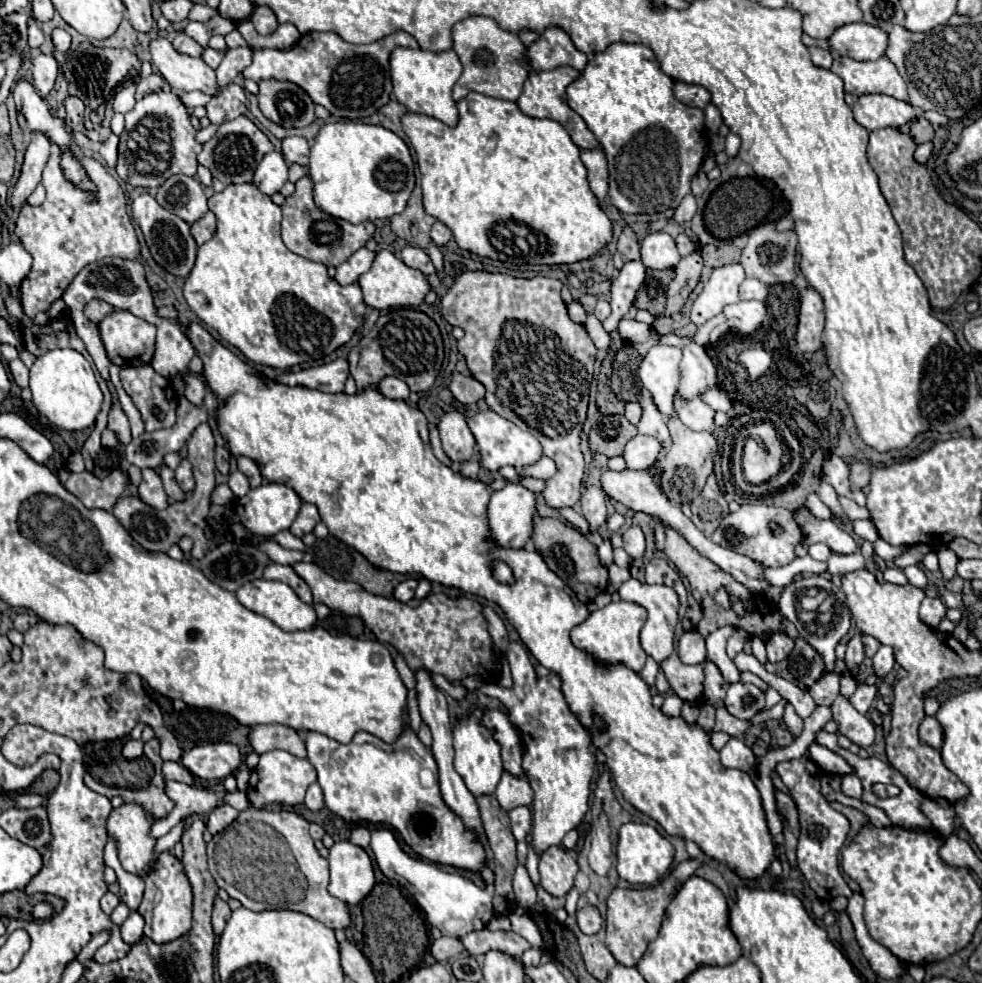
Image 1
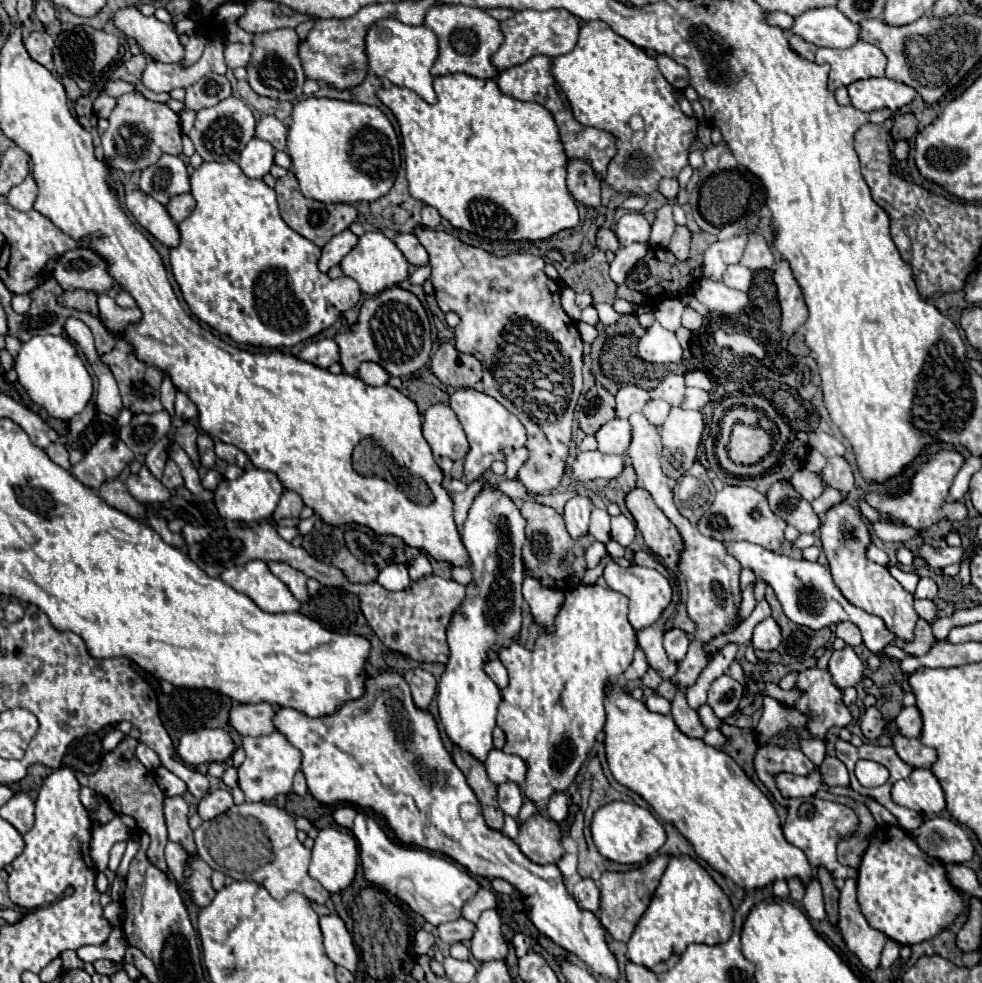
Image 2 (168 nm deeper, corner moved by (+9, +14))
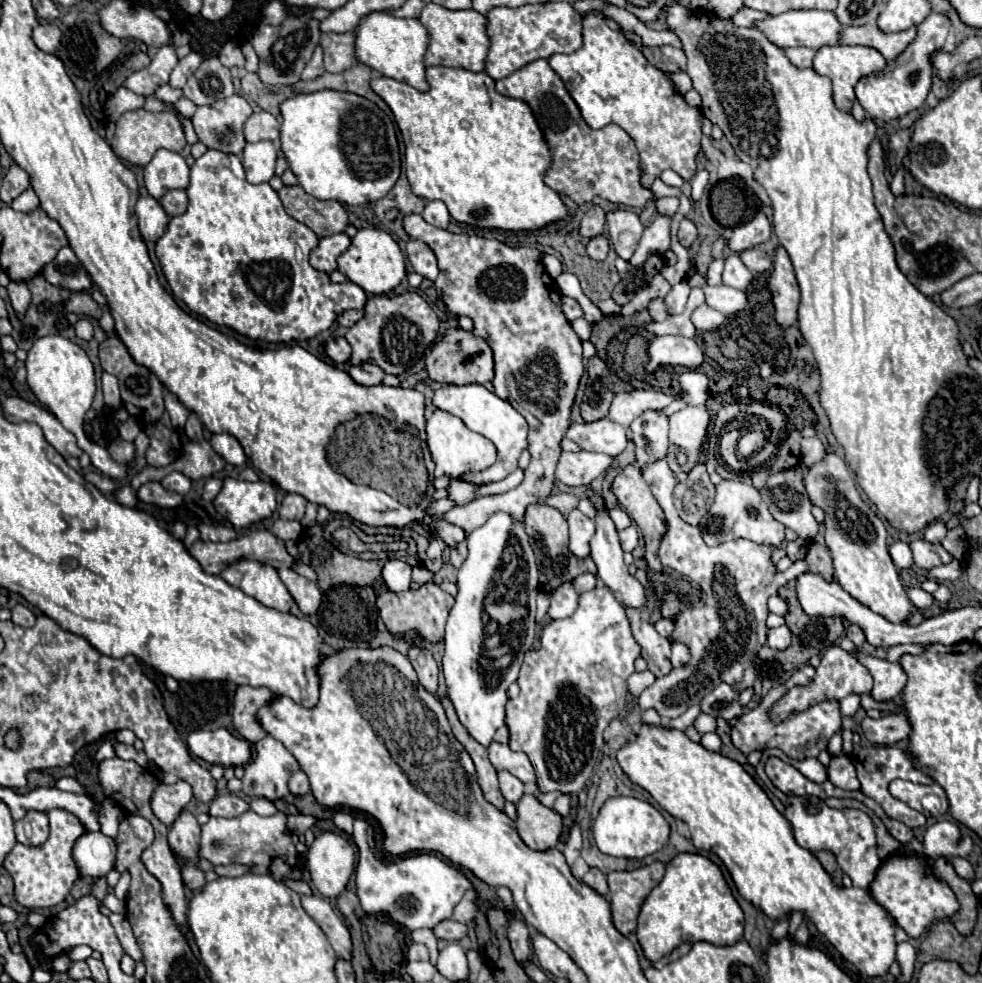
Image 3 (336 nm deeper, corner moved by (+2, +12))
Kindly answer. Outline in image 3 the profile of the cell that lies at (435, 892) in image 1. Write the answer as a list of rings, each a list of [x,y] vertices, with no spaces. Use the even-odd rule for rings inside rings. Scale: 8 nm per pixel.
[[[356,818],[352,840],[358,846],[358,864],[356,864],[356,894],[364,914],[384,914],[394,924],[406,930],[432,928],[438,922],[450,918],[454,906],[460,902],[464,892],[472,884],[462,876],[460,870],[448,866],[436,854],[410,854],[396,860],[376,858],[376,842],[372,826]]]

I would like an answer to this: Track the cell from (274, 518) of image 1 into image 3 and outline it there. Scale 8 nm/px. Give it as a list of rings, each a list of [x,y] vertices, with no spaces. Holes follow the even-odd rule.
[[[224,478],[220,494],[214,498],[216,508],[224,508],[234,528],[248,528],[276,510],[276,490],[270,482],[244,482]]]

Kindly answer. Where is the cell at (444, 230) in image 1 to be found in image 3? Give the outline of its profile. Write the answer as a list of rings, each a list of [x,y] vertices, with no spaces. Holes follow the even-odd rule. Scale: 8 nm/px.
[[[432,200],[432,202],[426,202],[426,208],[422,212],[422,218],[432,224],[432,226],[438,226],[438,228],[448,228],[450,224],[450,214],[444,206],[444,202],[440,200]]]

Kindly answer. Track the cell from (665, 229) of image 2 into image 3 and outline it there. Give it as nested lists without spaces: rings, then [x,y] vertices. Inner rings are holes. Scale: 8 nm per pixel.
[[[534,60],[514,74],[496,80],[496,90],[504,96],[524,100],[532,108],[552,154],[552,164],[544,174],[546,186],[558,194],[570,196],[576,204],[586,204],[596,196],[628,208],[644,206],[648,200],[654,200],[660,214],[676,214],[678,198],[664,196],[656,200],[652,190],[642,186],[640,158],[632,138],[616,124],[608,124],[602,130],[592,130],[584,122],[580,108],[568,94],[560,76],[548,66],[548,60]]]

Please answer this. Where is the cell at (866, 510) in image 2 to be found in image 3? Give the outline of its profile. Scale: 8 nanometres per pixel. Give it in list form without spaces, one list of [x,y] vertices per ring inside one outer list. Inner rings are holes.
[[[912,540],[910,550],[914,556],[914,564],[922,570],[930,570],[934,566],[942,566],[952,562],[952,556],[940,546],[940,544],[930,544],[926,540]]]

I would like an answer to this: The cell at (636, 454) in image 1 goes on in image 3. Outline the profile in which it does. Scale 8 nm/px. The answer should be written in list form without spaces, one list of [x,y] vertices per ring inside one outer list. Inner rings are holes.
[[[608,418],[596,420],[596,422],[570,422],[566,430],[566,438],[576,442],[586,452],[602,452],[608,456],[618,456],[628,442],[626,428],[610,422]]]

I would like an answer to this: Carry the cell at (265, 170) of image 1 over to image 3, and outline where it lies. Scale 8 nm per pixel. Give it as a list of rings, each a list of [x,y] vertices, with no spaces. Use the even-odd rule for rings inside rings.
[[[268,140],[246,144],[242,152],[242,164],[248,182],[252,184],[268,182],[274,176],[274,164],[276,164],[274,144]]]

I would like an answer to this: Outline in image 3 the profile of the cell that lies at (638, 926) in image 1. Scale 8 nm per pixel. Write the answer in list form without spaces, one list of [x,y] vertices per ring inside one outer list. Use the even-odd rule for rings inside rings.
[[[652,862],[650,866],[632,870],[632,872],[610,872],[610,904],[612,920],[620,934],[628,936],[636,930],[636,920],[644,898],[664,876],[664,864]]]

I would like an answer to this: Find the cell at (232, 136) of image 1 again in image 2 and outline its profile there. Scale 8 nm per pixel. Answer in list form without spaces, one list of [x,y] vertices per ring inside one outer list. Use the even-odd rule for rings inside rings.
[[[229,96],[229,100],[223,100],[213,108],[199,110],[195,118],[195,126],[189,132],[189,138],[193,140],[197,154],[205,162],[229,162],[229,160],[237,162],[243,148],[253,136],[255,136],[255,116],[251,108],[235,96]]]

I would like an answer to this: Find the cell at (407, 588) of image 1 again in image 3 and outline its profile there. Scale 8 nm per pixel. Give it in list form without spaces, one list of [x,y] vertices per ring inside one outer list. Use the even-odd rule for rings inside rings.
[[[388,560],[382,568],[382,580],[384,580],[384,586],[390,590],[390,592],[404,592],[410,588],[410,574],[412,574],[412,568],[410,564],[402,562],[402,560]]]

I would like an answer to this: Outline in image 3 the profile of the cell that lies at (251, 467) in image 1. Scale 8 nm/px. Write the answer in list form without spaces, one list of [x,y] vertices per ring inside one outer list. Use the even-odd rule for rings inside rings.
[[[214,434],[210,438],[210,444],[216,450],[216,454],[220,454],[226,462],[230,462],[234,466],[244,466],[246,454],[244,454],[240,442],[234,436],[230,436],[230,434]]]

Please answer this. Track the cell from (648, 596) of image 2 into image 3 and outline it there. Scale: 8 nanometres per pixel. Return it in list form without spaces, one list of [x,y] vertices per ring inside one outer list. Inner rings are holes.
[[[588,490],[588,500],[592,502],[592,506],[596,508],[596,516],[594,516],[594,522],[596,522],[596,532],[590,540],[590,556],[592,560],[596,562],[598,566],[598,578],[612,590],[612,594],[624,602],[626,606],[632,606],[632,608],[642,608],[646,604],[646,590],[644,586],[628,572],[624,560],[622,560],[622,548],[620,548],[620,538],[618,538],[618,532],[616,532],[616,526],[608,514],[608,508],[604,504],[604,498],[596,492],[596,490]]]

